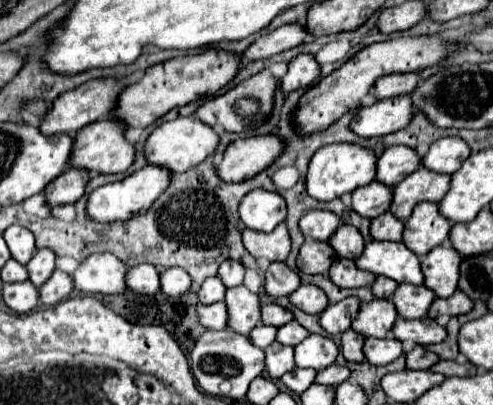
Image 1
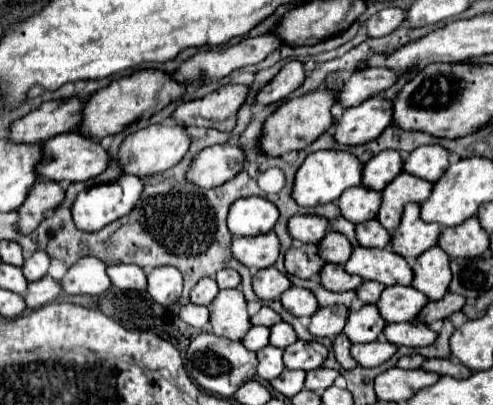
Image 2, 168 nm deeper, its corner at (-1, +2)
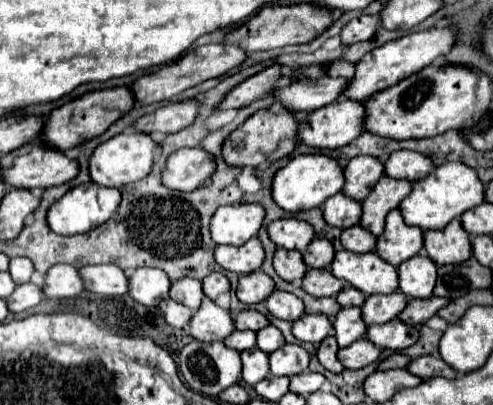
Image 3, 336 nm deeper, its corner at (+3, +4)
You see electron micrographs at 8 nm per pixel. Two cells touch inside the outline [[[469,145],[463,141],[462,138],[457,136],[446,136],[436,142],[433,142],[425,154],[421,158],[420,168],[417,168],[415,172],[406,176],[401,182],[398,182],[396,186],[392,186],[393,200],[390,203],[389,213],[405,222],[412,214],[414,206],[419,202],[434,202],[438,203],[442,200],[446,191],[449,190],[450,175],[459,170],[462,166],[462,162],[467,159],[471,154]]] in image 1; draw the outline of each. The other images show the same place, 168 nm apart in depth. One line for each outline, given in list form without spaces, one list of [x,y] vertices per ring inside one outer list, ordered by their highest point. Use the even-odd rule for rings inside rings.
[[[446,136],[433,142],[421,158],[421,165],[438,174],[453,175],[471,154],[469,145],[457,136]]]
[[[420,165],[415,172],[392,186],[393,200],[389,213],[404,223],[419,202],[440,202],[449,190],[449,185],[450,175],[434,173]]]

